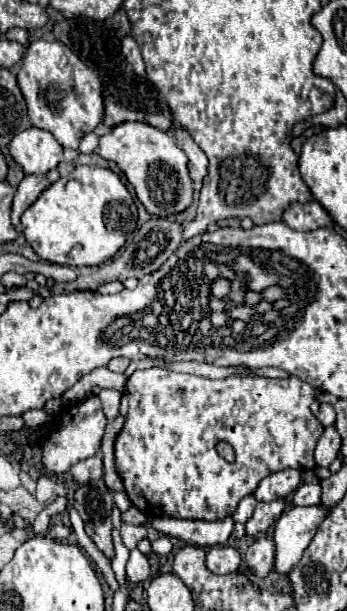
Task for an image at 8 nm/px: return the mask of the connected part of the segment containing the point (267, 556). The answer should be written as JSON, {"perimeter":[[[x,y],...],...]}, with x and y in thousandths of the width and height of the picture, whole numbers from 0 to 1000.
{"perimeter":[[[749,879],[738,882],[715,902],[709,902],[709,925],[744,941],[744,944],[767,944],[784,935],[784,921],[793,913],[793,890],[778,879]]]}

